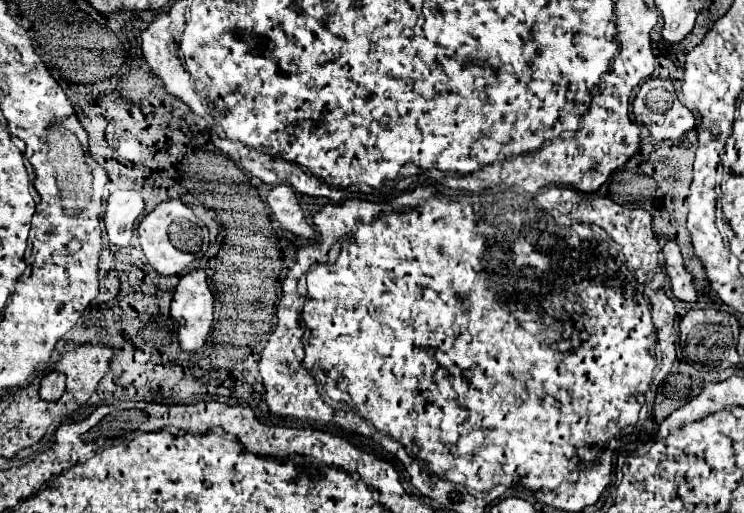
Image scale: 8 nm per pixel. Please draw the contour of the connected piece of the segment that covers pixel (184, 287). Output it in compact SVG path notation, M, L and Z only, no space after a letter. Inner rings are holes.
M198 268L184 274L174 292L170 312L172 318L182 318L178 328L182 350L196 352L204 346L208 334L212 332L212 312L214 296L208 288L206 272Z

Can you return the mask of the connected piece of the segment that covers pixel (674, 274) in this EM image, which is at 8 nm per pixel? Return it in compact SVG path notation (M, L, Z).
M666 242L662 252L664 252L664 258L666 258L666 270L668 270L670 280L672 280L674 296L682 302L694 304L698 300L698 292L694 288L692 274L686 270L686 266L682 262L682 254L678 250L678 244L676 242Z

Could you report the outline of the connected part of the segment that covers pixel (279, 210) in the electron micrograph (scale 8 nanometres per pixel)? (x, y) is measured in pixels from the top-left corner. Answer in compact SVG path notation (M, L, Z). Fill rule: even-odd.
M276 184L268 190L266 202L274 214L274 218L280 222L280 226L300 240L316 240L316 232L310 228L310 224L304 218L304 212L296 200L294 188L288 184Z

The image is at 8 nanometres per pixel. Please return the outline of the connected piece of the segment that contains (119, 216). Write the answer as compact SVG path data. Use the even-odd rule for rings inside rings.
M118 190L112 192L106 200L104 208L104 226L108 238L116 246L128 246L134 226L144 212L144 198L134 190Z

